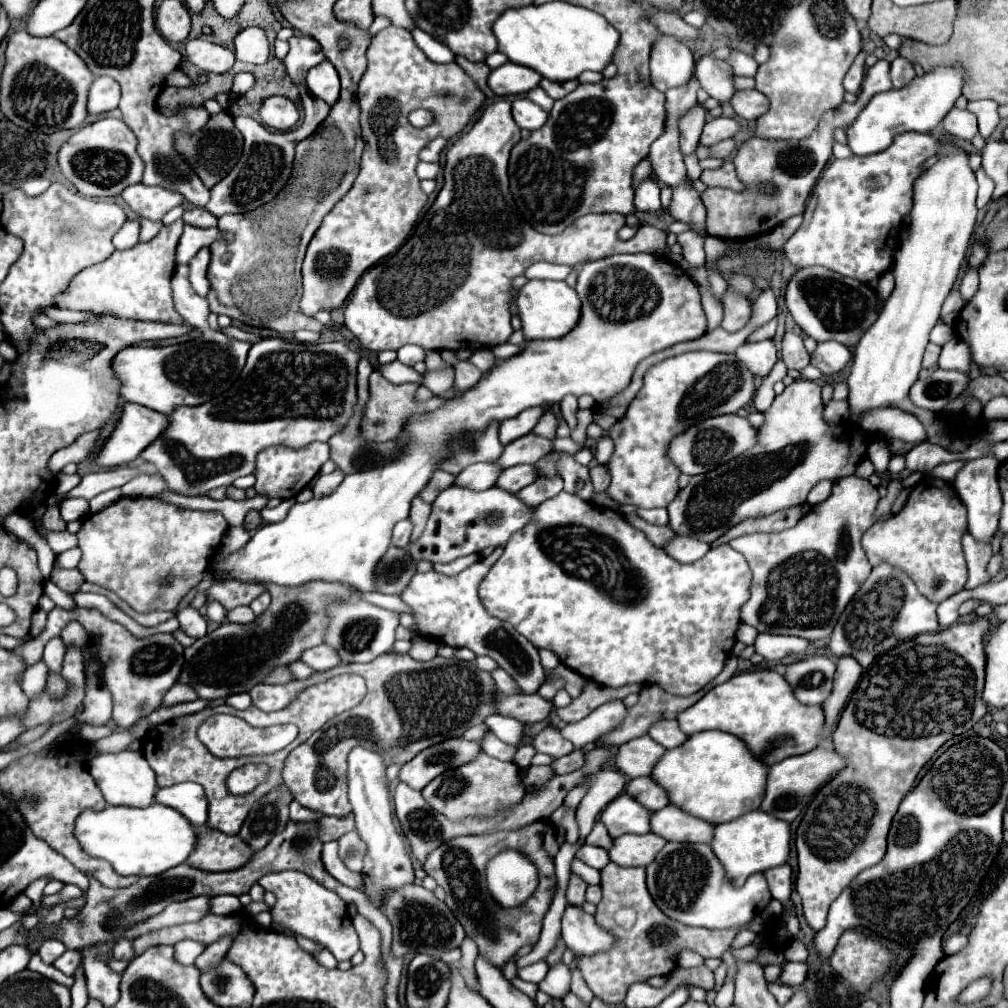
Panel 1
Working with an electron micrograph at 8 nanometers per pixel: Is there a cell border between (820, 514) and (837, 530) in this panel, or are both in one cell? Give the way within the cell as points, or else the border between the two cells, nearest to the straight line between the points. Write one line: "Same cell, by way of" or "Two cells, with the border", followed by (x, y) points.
Same cell, by way of (830, 520)

